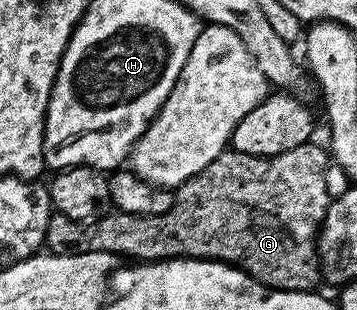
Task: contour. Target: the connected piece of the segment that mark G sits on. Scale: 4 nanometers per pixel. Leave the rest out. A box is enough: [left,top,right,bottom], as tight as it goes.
[46,140,332,291]

